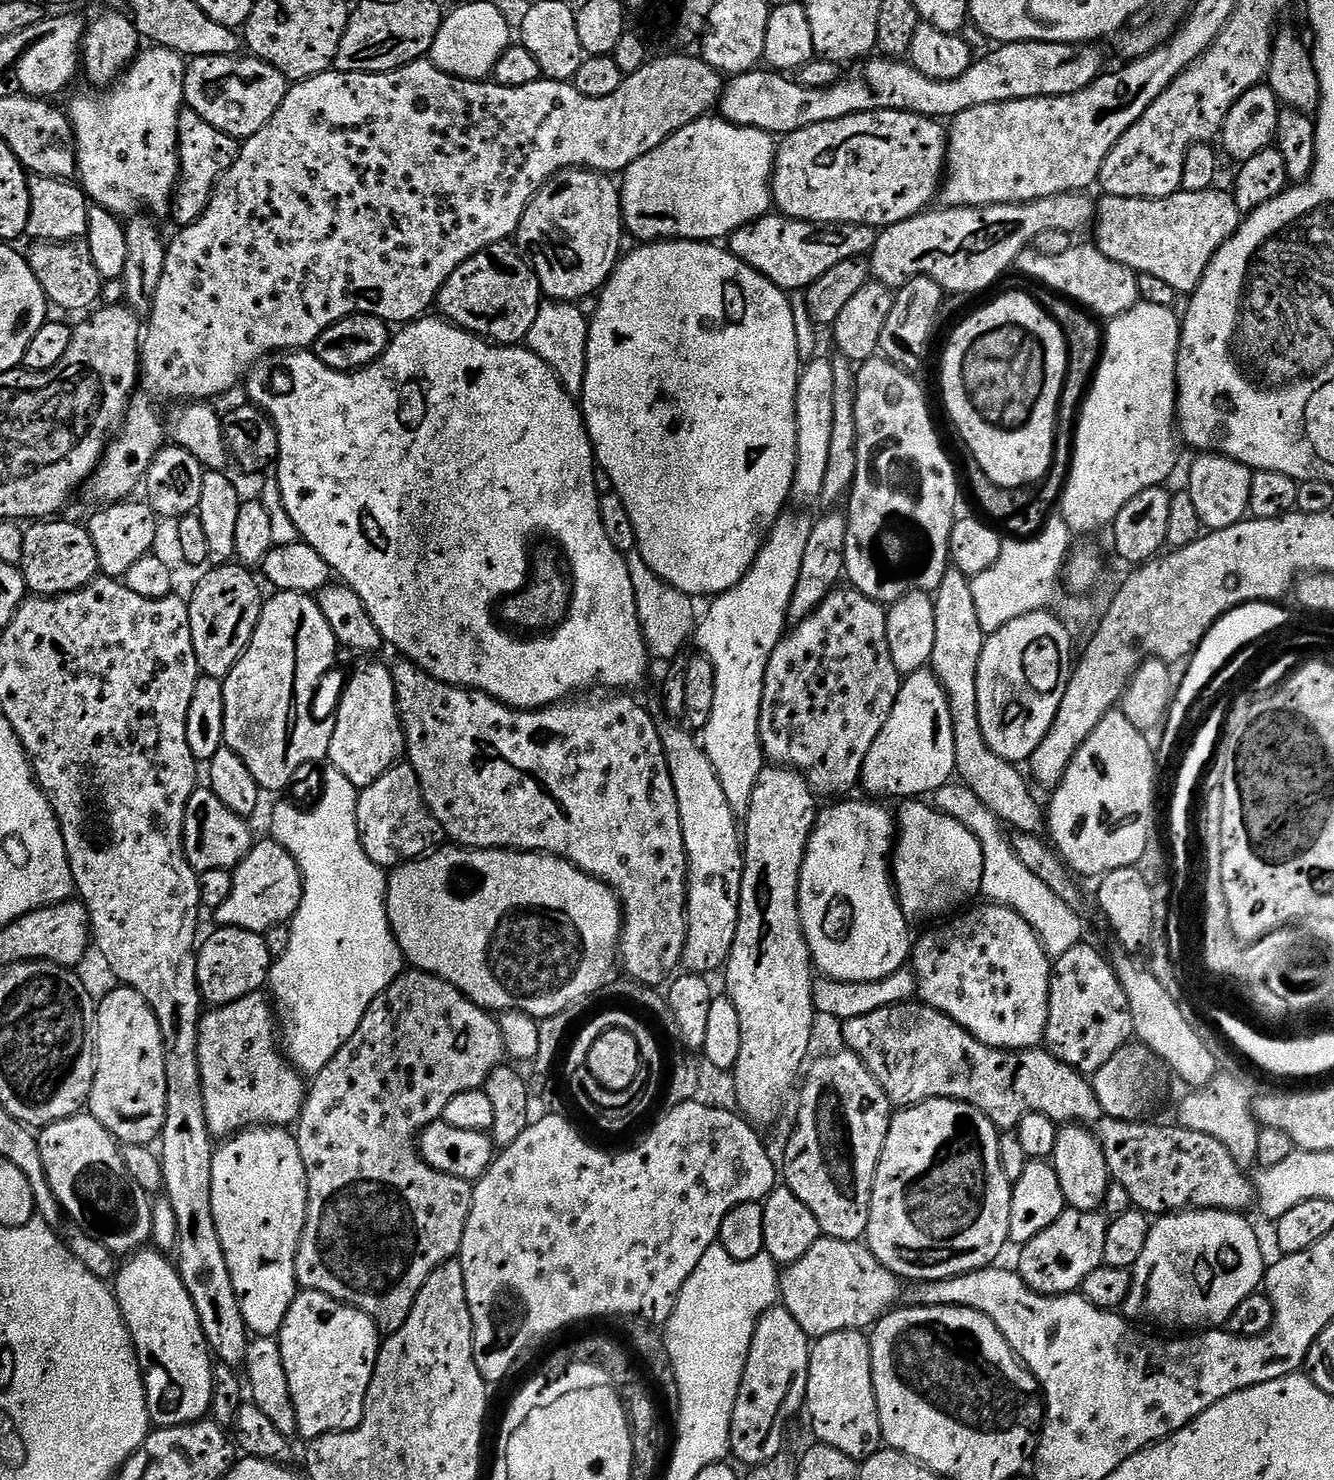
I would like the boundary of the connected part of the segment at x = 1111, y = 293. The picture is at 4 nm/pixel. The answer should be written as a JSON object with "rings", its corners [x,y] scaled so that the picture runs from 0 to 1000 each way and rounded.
{"rings":[[[805,164],[799,166],[799,169],[793,173],[792,178],[789,178],[789,182],[786,184],[787,178],[783,178],[784,184],[784,191],[782,194],[792,198],[794,195],[798,195],[795,201],[800,197],[804,197],[801,203],[804,203],[806,200],[810,200],[807,206],[818,211],[820,208],[825,208],[825,215],[833,215],[840,214],[844,209],[847,209],[855,202],[854,197],[853,184],[844,179],[839,178],[838,176],[833,176],[824,167],[819,165],[810,165]]]}

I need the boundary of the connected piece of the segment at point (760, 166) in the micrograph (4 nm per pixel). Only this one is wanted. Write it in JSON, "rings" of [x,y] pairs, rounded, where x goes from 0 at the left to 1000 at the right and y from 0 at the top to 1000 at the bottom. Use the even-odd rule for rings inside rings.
{"rings":[[[535,77],[535,78],[528,78],[511,84],[510,86],[507,87],[486,103],[481,105],[479,105],[476,107],[477,115],[481,114],[483,119],[487,118],[487,128],[489,130],[487,130],[487,134],[481,132],[481,135],[478,136],[480,141],[483,142],[483,145],[487,145],[487,146],[474,146],[474,149],[477,149],[477,151],[474,151],[474,155],[477,154],[477,157],[480,157],[477,162],[480,164],[492,164],[495,162],[492,157],[501,157],[498,161],[501,164],[534,164],[531,162],[540,161],[542,163],[549,157],[553,156],[555,153],[564,151],[578,144],[578,132],[575,131],[575,127],[573,127],[573,122],[576,122],[576,95],[573,94],[574,91],[575,89],[571,87],[555,85],[544,81],[540,78]]]}

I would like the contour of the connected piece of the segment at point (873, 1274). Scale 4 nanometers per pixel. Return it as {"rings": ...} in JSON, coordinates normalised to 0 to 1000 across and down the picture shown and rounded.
{"rings":[[[617,836],[598,853],[590,855],[591,859],[584,863],[584,875],[586,882],[593,889],[594,894],[600,895],[609,904],[614,904],[626,900],[636,899],[651,899],[651,897],[662,888],[665,884],[672,881],[672,878],[675,878],[675,863],[671,862],[647,840],[637,838],[624,838]]]}

